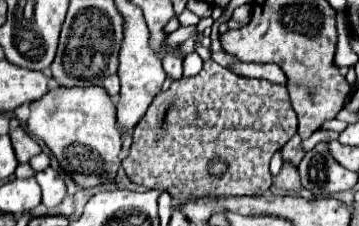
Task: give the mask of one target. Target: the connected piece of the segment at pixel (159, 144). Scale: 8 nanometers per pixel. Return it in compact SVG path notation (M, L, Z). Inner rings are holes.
M206 61L196 77L182 77L168 91L158 93L134 127L132 147L122 167L130 181L148 189L168 191L176 205L184 205L192 197L262 195L272 187L268 169L272 155L294 133L296 113L284 85L240 77L214 61ZM218 157L226 161L228 169L224 175L214 177L208 167Z

